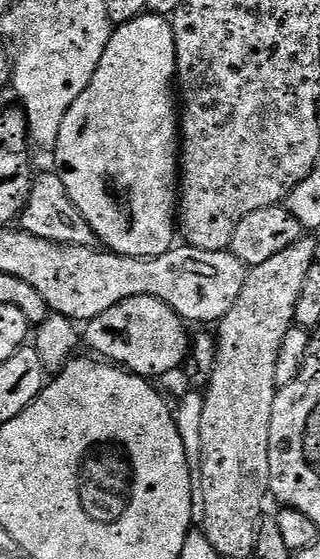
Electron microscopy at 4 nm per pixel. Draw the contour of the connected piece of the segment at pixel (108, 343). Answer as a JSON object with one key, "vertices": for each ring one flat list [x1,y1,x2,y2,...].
{"vertices":[[140,295,129,297,116,307,108,307,104,315,85,322,80,337,95,358,109,361,111,365,129,369,138,377,155,379,170,373,192,349,192,336,187,322,168,303,159,297]]}

